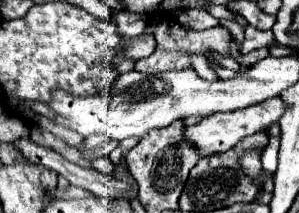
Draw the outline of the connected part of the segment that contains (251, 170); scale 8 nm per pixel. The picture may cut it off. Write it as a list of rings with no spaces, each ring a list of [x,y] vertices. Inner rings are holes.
[[[252,149],[240,157],[240,167],[244,169],[246,177],[252,177],[252,181],[258,181],[262,173],[262,149]]]

